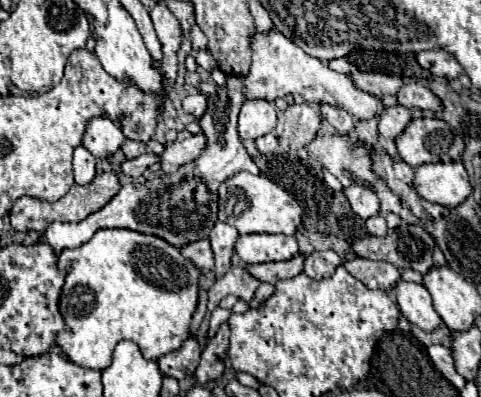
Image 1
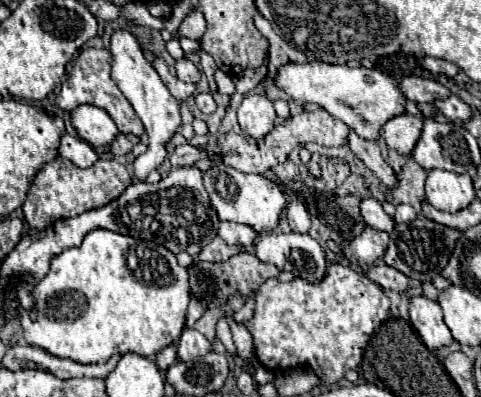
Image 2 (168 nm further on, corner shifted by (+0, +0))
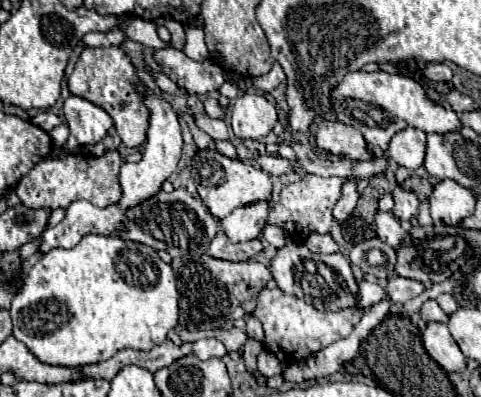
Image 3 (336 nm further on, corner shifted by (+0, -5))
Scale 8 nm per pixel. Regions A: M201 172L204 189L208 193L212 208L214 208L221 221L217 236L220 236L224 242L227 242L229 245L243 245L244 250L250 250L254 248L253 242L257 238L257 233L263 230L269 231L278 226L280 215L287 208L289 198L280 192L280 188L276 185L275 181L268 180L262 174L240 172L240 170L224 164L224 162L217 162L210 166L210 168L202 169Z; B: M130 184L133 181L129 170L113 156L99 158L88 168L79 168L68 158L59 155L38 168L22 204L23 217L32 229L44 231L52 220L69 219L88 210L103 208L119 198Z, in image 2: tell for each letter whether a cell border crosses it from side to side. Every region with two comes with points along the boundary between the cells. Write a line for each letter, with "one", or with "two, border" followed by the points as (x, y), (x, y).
A: two, border (221, 221), (230, 220), (248, 223), (257, 232)
B: one

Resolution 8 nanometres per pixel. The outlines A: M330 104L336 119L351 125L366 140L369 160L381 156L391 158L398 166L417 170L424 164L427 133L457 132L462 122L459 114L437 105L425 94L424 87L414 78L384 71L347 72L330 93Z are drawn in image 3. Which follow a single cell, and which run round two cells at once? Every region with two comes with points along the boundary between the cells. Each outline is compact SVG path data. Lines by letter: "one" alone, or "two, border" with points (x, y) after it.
A: two, border (426, 133), (420, 128), (408, 125), (401, 128), (390, 139), (385, 152), (386, 155)

